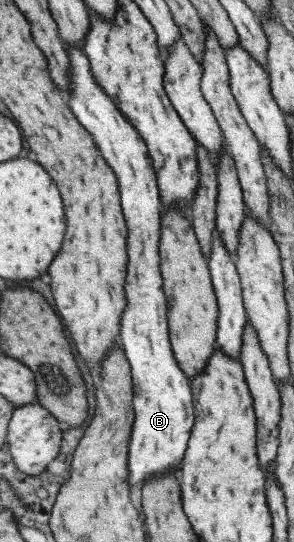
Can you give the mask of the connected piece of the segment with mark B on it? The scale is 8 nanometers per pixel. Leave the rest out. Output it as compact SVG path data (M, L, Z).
M65 45L69 59L69 108L87 134L93 136L101 156L115 175L119 193L119 204L126 224L126 273L123 283L125 306L120 314L120 327L117 340L130 366L132 380L132 410L134 421L130 428L127 455L127 482L129 486L152 479L165 471L178 469L184 455L186 444L193 426L194 414L192 396L188 378L176 363L171 352L168 339L168 324L166 321L166 302L162 291L162 278L159 270L158 244L160 237L160 196L157 188L155 171L151 164L146 144L139 134L131 128L127 119L107 96L93 82L86 54L79 47Z

